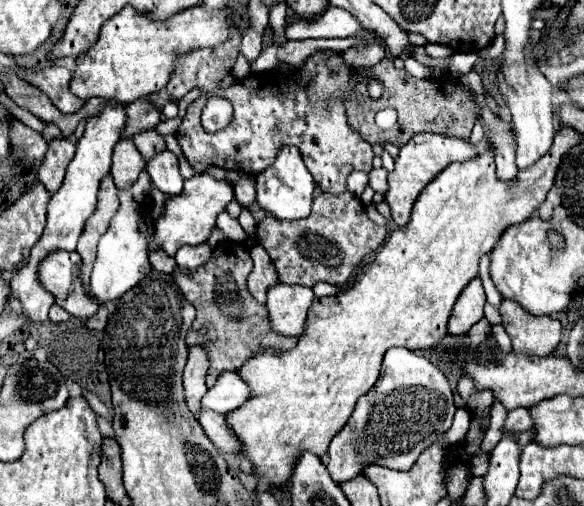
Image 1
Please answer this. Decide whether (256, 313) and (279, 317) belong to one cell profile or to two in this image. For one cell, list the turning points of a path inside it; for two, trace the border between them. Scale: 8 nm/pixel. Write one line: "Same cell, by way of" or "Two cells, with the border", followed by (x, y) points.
Two cells, with the border (265, 305), (269, 312), (269, 323), (272, 325), (273, 331), (279, 332), (281, 335), (284, 336), (293, 336), (299, 339)

